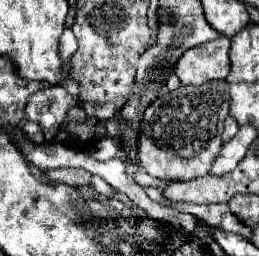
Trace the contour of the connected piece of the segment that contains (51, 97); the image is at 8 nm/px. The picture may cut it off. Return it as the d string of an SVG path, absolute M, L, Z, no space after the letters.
M49 86L29 96L25 116L33 122L37 122L45 134L45 140L51 142L67 116L67 112L77 106L77 100L61 88L61 86Z

